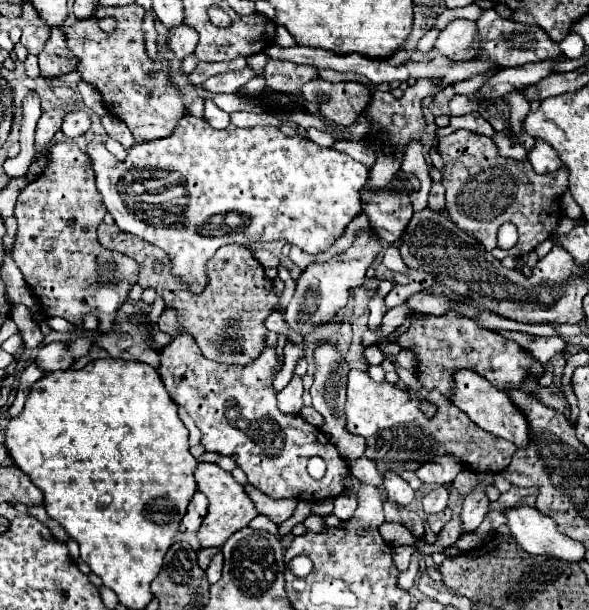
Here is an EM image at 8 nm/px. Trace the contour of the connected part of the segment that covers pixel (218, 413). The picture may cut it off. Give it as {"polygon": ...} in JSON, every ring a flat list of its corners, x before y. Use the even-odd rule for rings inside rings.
{"polygon":[[165,309,159,317,159,329,169,333,173,339,169,345,161,349,161,367,159,375,163,379,163,385,171,399,187,411,187,415,195,421,197,429,201,431,201,445,207,451,217,451,221,455,229,455,237,461,237,465,247,473,247,479,251,485,255,485,261,493,269,497,297,497,305,501,319,501,327,497,337,497,345,491,343,487,343,477,349,473,349,467,345,459,329,445,329,439,325,433,321,433,315,425,307,423,299,413,283,413,277,407,277,391,273,389,273,371,281,367,281,361,277,357,275,347,265,347,257,359,253,359,249,365,219,365,209,361,207,357,201,355,199,345,195,339,185,333,179,325,177,313,173,309],[309,457,321,457,327,463,327,473,323,479,315,481,307,473,307,459]]}

